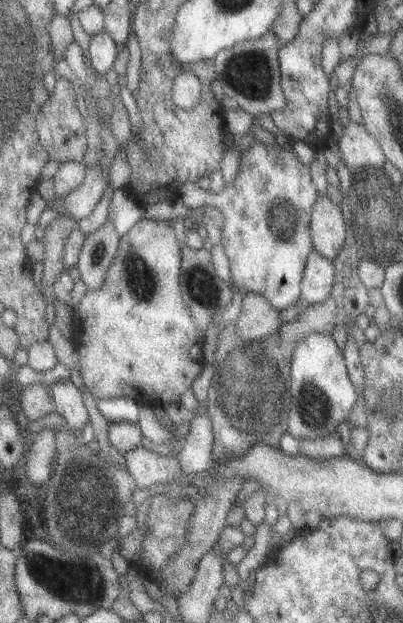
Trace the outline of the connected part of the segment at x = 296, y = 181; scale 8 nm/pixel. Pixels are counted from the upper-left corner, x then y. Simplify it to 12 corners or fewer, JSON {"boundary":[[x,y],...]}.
{"boundary":[[253,141],[231,184],[179,185],[220,210],[234,286],[299,301],[319,193],[308,166]]}

